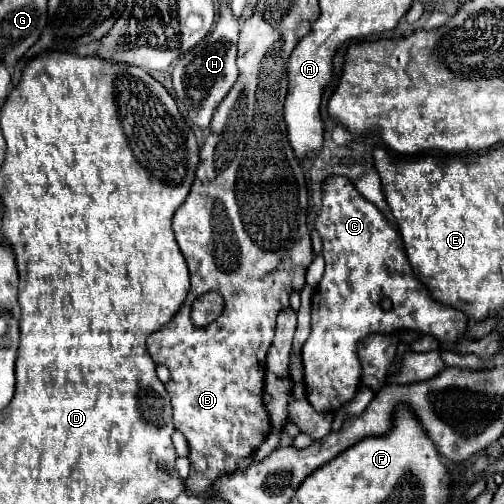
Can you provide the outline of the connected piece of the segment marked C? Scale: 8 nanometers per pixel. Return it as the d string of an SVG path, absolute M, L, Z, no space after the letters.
M329 176L323 182L323 208L315 220L315 228L323 240L323 258L325 258L325 274L315 288L313 294L313 310L311 310L311 334L301 348L303 356L303 384L305 396L309 404L317 412L337 412L359 388L361 378L361 362L357 356L357 344L365 336L373 332L391 334L395 330L419 330L421 334L431 334L441 340L445 350L455 350L459 354L473 352L481 358L491 358L501 342L499 334L489 334L481 338L481 342L469 342L465 338L467 318L459 314L455 308L445 306L429 296L429 288L415 276L403 246L401 234L385 220L375 204L365 200L353 182L347 176Z

